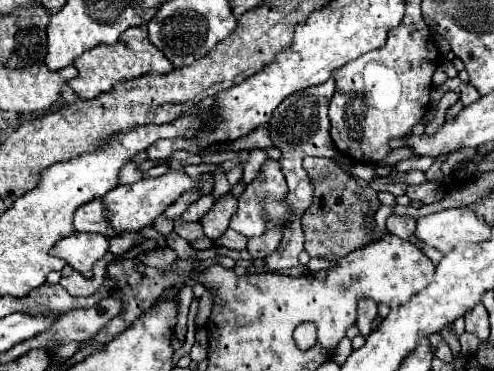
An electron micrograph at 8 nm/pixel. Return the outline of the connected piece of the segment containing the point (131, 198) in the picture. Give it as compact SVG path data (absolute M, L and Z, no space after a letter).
M169 170L163 176L157 178L143 178L133 184L121 184L111 194L103 198L103 204L107 206L107 214L113 220L111 226L117 226L119 230L141 230L149 226L155 218L159 218L167 206L171 206L181 194L189 190L199 190L201 194L211 194L215 186L215 172L205 172L199 178L189 176L183 170Z

